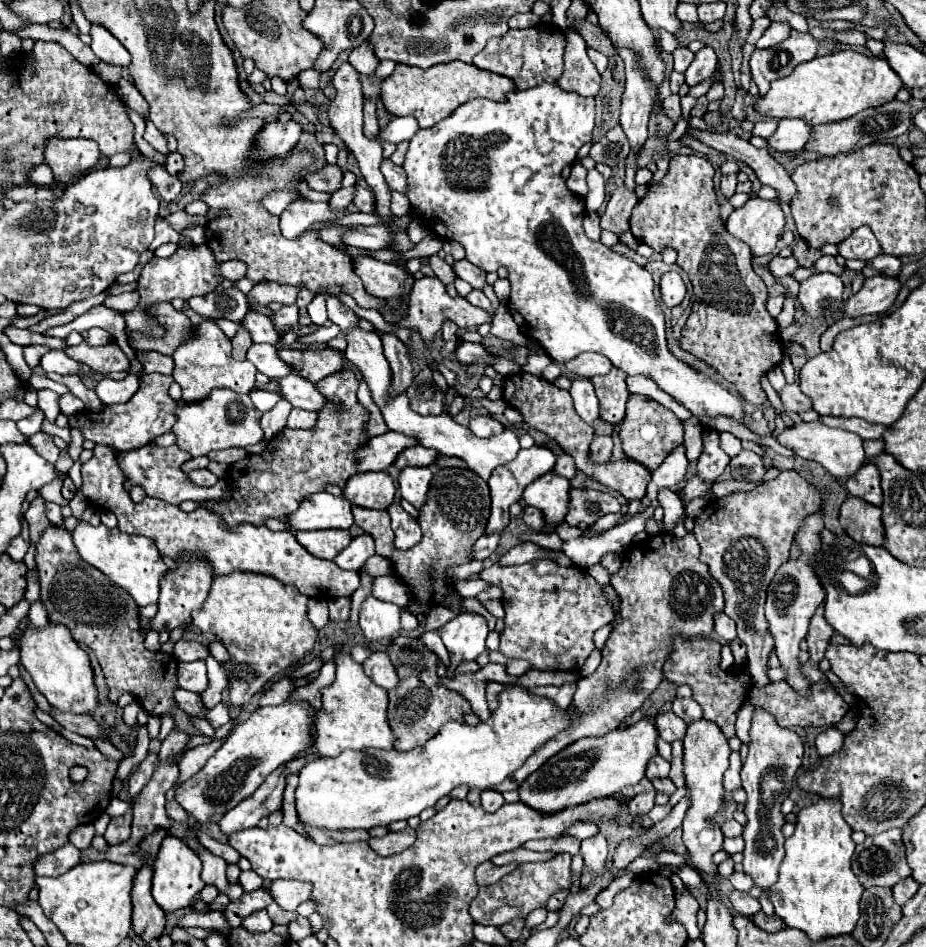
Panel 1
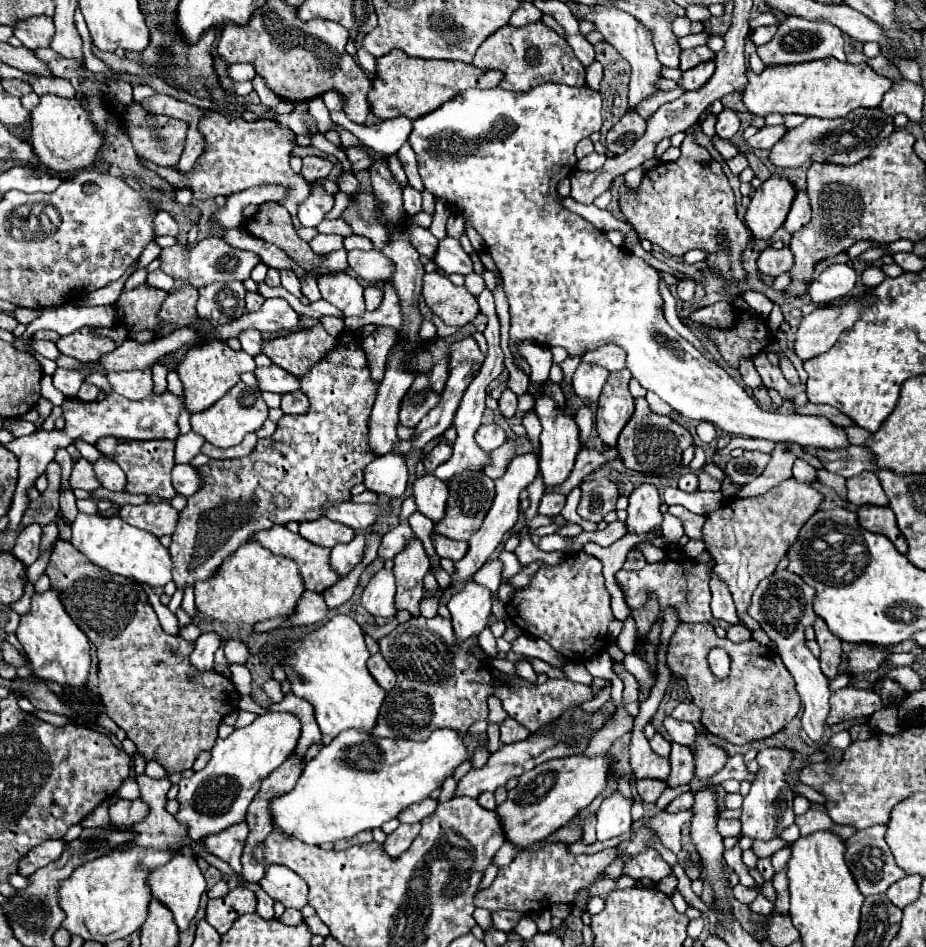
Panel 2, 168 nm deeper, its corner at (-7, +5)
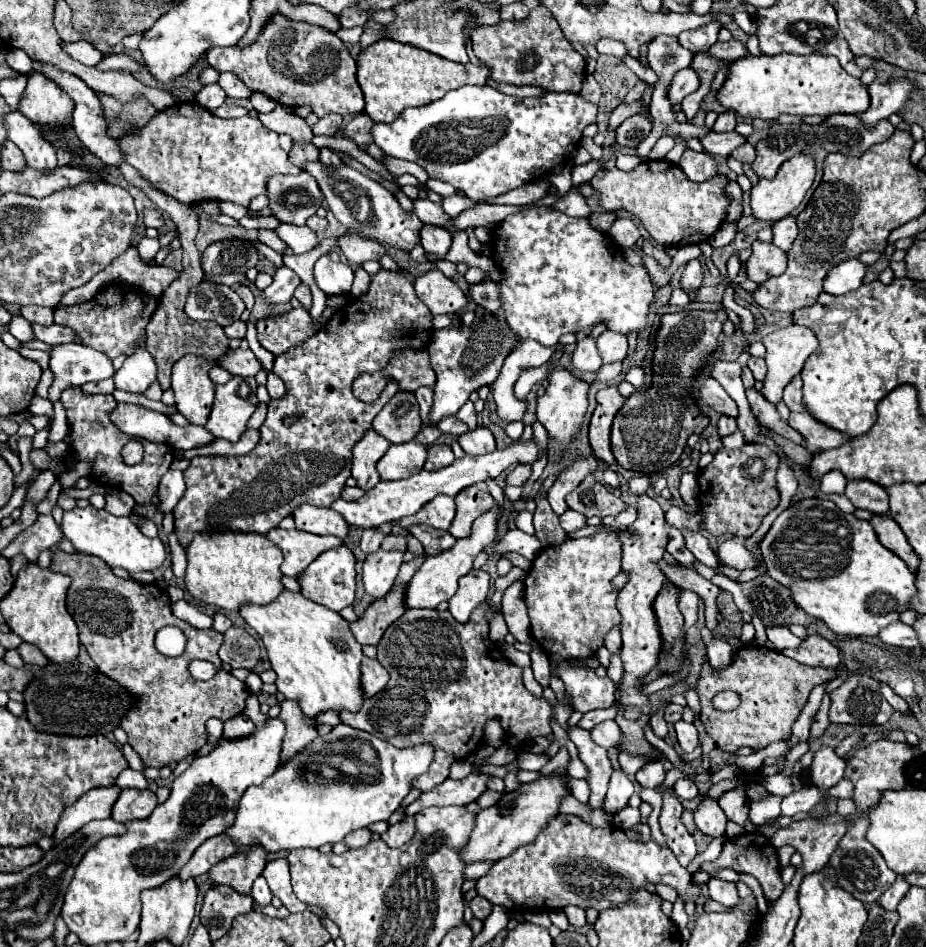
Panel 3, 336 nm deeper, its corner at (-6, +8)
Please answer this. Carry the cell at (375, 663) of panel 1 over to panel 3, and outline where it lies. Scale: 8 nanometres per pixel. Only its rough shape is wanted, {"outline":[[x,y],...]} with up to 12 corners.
{"outline":[[371,658],[361,662],[361,690],[365,698],[381,692],[387,670]]}

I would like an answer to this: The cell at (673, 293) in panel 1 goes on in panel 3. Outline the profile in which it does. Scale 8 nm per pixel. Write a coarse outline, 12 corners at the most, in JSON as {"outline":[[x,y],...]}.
{"outline":[[699,258],[687,262],[681,288],[699,288],[703,266]]}

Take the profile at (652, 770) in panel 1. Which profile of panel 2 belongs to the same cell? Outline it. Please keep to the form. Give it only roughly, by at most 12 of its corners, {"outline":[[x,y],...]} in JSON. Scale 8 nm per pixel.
{"outline":[[660,733],[650,739],[650,747],[660,757],[670,757],[670,741]]}

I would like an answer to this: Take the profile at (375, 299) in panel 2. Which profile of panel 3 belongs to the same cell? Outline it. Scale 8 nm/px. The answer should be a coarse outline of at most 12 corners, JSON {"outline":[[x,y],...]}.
{"outline":[[361,266],[355,268],[351,298],[369,288],[369,274]]}

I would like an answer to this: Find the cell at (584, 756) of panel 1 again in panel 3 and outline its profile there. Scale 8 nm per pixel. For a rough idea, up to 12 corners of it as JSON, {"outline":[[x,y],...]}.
{"outline":[[565,776],[505,792],[477,814],[465,864],[537,838],[569,794]]}

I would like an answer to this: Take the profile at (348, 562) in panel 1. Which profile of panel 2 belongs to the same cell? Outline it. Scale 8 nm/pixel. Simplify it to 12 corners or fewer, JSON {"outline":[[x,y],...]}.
{"outline":[[366,535],[332,549],[330,565],[344,577],[364,557]]}

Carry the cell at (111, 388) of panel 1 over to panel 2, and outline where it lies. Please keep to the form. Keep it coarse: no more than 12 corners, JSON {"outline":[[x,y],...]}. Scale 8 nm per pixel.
{"outline":[[152,373],[106,375],[114,393],[144,399],[152,393]]}

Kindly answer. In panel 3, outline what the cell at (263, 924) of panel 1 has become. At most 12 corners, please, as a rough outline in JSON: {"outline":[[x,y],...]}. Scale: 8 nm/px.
{"outline":[[263,876],[253,884],[253,898],[261,906],[271,904],[273,894]]}

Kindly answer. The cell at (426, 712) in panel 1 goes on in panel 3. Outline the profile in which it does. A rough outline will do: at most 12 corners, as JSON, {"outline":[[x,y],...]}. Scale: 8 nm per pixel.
{"outline":[[407,610],[377,644],[387,686],[353,728],[397,748],[433,744],[433,790],[499,718],[527,748],[571,704],[531,696],[487,636]]}

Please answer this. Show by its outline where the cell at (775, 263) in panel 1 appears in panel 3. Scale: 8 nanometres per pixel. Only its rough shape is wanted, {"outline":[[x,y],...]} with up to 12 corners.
{"outline":[[753,242],[747,278],[761,284],[781,276],[787,254],[767,242]]}

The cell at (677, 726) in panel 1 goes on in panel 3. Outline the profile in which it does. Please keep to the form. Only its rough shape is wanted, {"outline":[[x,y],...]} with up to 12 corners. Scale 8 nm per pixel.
{"outline":[[675,722],[683,752],[693,752],[699,744],[695,726]]}

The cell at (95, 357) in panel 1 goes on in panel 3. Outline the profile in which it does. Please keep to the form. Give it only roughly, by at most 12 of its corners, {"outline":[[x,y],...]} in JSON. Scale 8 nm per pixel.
{"outline":[[31,324],[33,336],[51,346],[75,342],[67,326]]}

